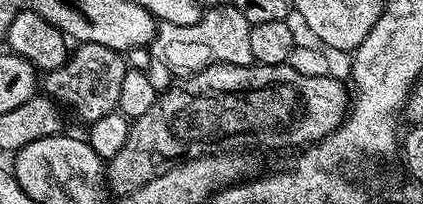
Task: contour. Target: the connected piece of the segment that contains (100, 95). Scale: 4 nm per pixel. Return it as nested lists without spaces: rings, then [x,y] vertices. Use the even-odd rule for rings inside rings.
[[[82,43],[69,54],[60,67],[49,70],[44,77],[45,96],[58,103],[67,114],[79,117],[83,123],[100,119],[115,112],[120,99],[120,86],[128,62],[117,49],[100,47],[100,43]],[[70,112],[70,113],[69,113]]]

